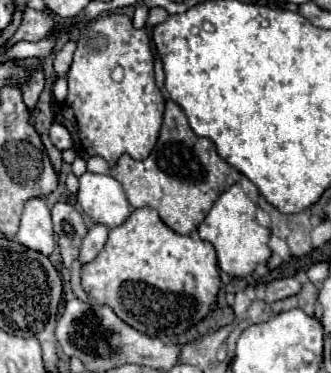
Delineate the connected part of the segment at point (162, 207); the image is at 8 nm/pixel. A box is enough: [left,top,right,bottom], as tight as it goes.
[112,100,242,234]

